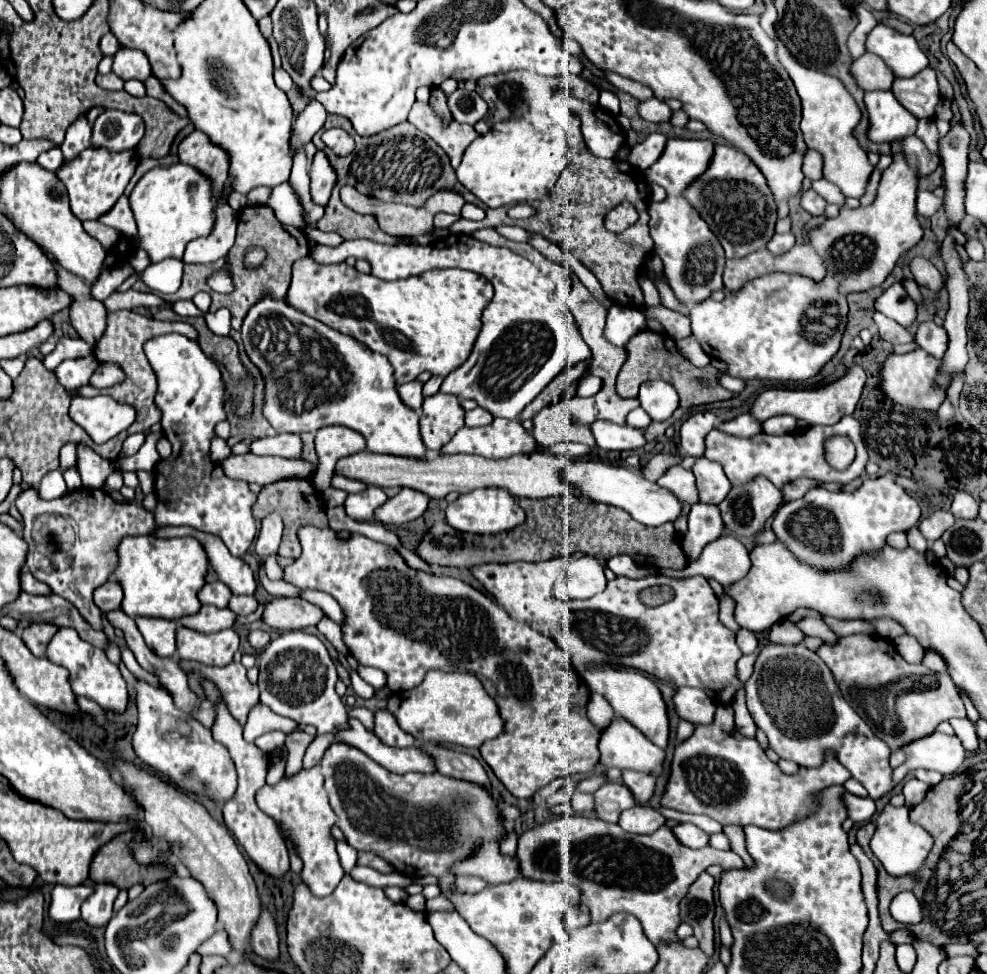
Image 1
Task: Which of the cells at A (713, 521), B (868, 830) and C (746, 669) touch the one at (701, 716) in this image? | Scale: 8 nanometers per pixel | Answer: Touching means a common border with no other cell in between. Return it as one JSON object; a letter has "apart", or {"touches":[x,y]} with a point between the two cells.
{"A":"apart","B":"apart","C":"apart"}

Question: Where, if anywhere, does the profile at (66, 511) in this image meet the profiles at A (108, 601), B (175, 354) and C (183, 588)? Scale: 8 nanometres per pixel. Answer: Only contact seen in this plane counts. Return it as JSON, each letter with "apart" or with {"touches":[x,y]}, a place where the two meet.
{"A":{"touches":[93,599]},"B":{"touches":[154,520]},"C":{"touches":[115,547]}}

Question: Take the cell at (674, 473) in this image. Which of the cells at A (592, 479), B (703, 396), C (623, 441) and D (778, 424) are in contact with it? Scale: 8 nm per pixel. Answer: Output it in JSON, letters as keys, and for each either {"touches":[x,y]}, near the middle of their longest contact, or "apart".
{"A":{"touches":[670,491]},"B":"apart","C":"apart","D":"apart"}

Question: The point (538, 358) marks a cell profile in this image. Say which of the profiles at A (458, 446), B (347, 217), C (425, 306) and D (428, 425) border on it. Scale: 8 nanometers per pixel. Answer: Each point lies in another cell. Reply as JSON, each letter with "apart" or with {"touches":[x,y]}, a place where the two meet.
{"A":{"touches":[505,418]},"B":{"touches":[375,241]},"C":{"touches":[446,268]},"D":{"touches":[451,394]}}

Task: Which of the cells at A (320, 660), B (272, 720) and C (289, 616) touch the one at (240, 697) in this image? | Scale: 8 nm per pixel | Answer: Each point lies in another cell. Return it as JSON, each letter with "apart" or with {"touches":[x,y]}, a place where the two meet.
{"A":{"touches":[259,692]},"B":{"touches":[249,712]},"C":"apart"}

